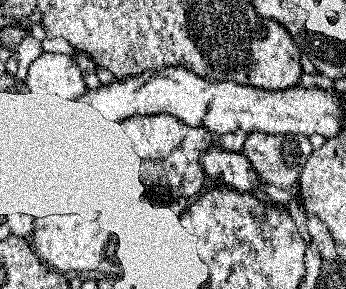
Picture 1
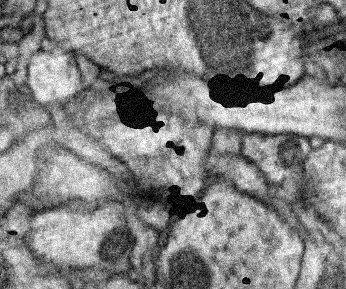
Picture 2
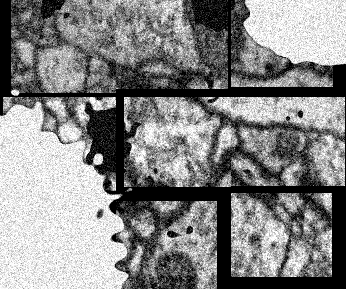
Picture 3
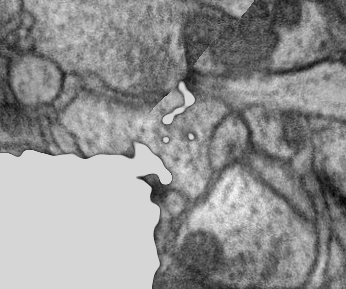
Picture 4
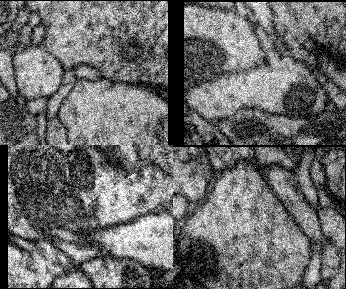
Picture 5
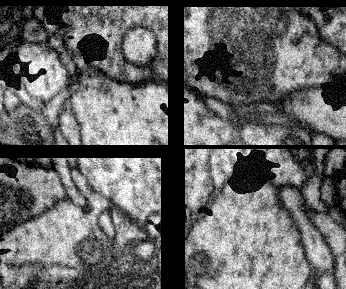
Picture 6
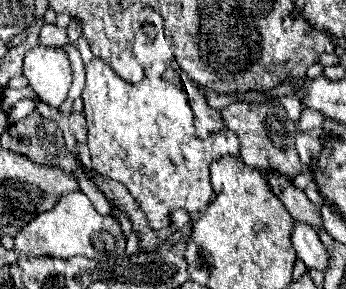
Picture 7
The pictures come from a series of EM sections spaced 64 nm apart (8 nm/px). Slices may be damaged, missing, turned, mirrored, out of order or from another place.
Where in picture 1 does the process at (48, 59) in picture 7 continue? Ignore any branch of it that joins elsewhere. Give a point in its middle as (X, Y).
(54, 79)

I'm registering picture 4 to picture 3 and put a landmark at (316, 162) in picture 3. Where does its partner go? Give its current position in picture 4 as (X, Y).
(322, 150)

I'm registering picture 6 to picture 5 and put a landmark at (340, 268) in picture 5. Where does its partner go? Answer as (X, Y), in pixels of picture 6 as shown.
(339, 281)

